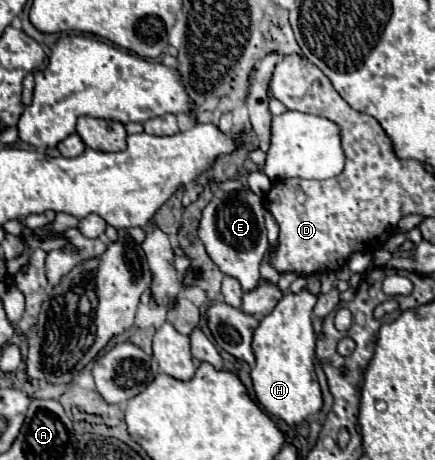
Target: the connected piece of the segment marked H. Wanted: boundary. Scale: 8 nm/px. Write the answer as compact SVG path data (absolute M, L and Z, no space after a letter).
M307 292L285 294L271 314L267 314L255 334L253 334L253 352L257 358L255 368L251 370L253 390L257 402L271 416L281 418L285 424L295 426L305 422L309 416L315 416L323 408L323 396L315 374L315 332L311 326L313 306L317 296Z

